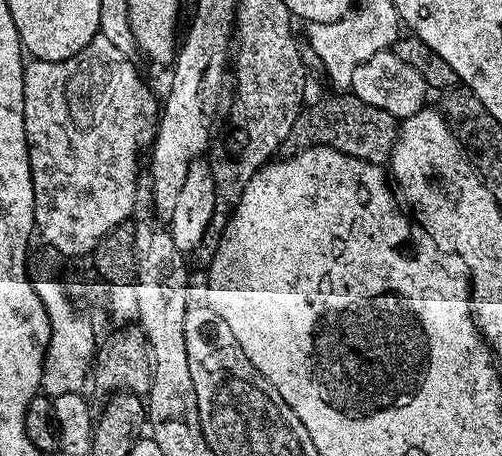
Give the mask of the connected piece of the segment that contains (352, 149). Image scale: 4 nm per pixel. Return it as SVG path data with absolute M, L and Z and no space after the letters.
M333 96L318 106L306 105L295 120L288 141L297 146L313 146L323 144L334 146L353 158L370 158L377 162L386 157L397 141L399 129L398 119L379 108L371 108L371 104L363 104L363 100L352 96Z

